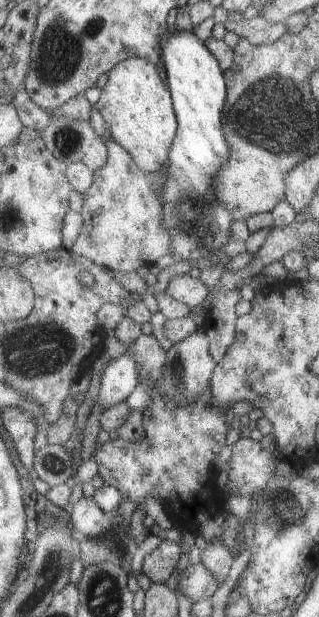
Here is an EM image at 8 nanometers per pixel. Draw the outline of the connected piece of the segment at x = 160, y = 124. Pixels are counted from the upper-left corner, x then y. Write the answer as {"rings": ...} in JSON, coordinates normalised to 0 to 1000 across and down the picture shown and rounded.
{"rings":[[[442,92],[389,97],[339,123],[298,175],[342,201],[361,227],[417,248],[442,272],[464,280],[505,279],[533,266],[533,250],[564,206],[536,141],[524,139],[492,104]]]}

